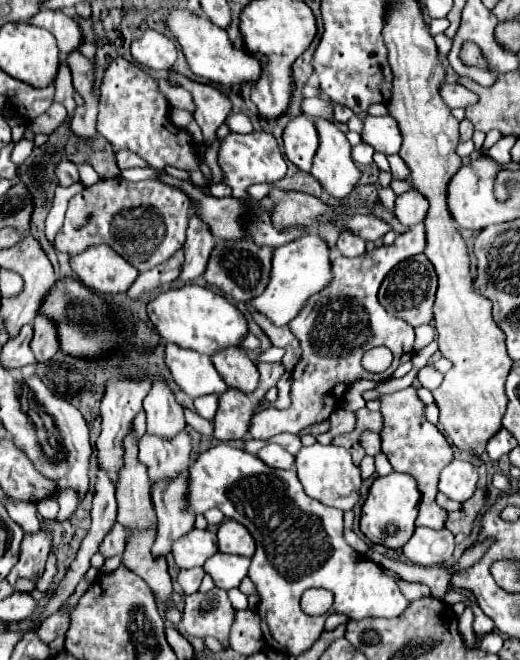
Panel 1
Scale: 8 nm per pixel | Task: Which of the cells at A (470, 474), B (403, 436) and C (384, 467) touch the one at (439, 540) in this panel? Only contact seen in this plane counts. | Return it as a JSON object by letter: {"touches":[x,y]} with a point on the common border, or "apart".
{"A":"apart","B":{"touches":[430,527]},"C":"apart"}

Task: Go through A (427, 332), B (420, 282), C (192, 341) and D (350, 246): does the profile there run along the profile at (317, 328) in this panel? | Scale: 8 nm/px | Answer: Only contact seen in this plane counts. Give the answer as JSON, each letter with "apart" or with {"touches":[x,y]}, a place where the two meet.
{"A":{"touches":[413,340]},"B":{"touches":[380,286]},"C":"apart","D":{"touches":[348,257]}}

